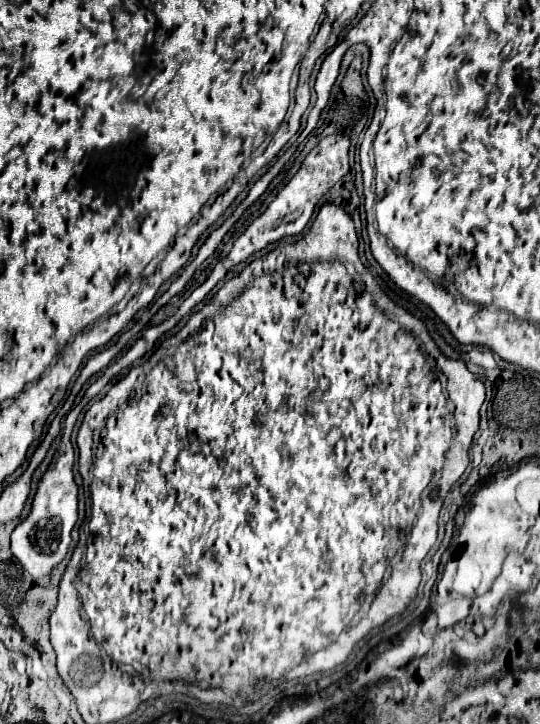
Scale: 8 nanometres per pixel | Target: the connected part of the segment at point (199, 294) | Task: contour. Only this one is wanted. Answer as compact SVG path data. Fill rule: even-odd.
M333 134L333 136L323 138L323 140L305 156L299 172L297 172L297 174L289 180L289 184L275 196L275 200L269 204L269 208L235 240L225 260L221 260L221 262L213 268L213 272L207 276L207 280L183 302L183 304L189 304L187 312L191 312L191 308L197 306L197 304L217 286L217 282L225 278L225 274L231 270L233 264L235 265L245 261L249 256L253 255L253 252L263 250L265 246L277 242L277 240L283 238L283 236L299 234L299 232L307 226L307 222L309 222L309 218L311 218L311 214L313 214L319 198L321 198L331 186L335 186L335 184L349 172L349 156L347 156L347 152L349 152L349 138L345 138L345 136L341 136L341 134Z

